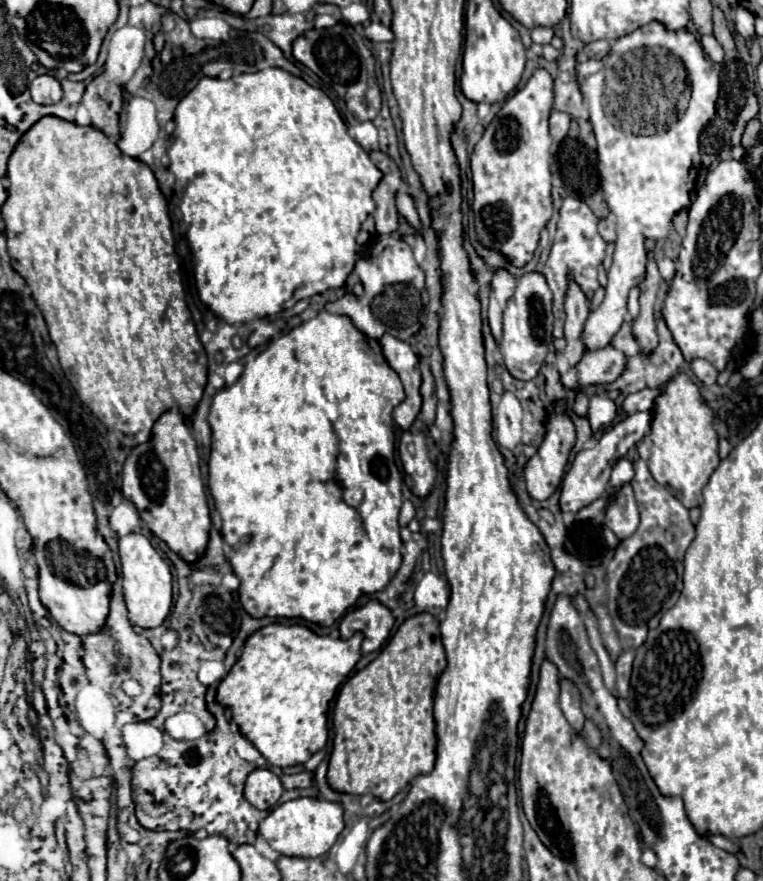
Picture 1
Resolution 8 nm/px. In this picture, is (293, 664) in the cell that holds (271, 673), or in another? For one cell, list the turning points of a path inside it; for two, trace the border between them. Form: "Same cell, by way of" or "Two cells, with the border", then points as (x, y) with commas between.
Same cell, by way of (284, 663)

